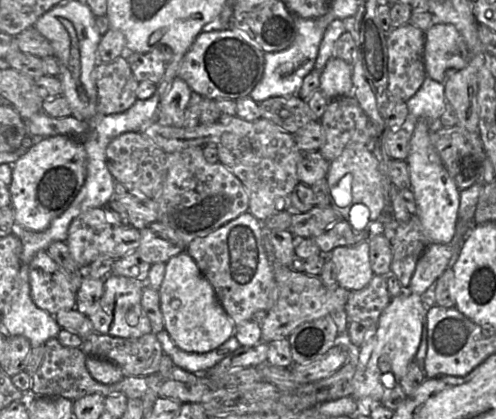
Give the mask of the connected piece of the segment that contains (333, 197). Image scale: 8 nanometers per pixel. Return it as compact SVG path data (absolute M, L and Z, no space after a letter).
M360 143L349 144L339 157L330 162L327 174L330 205L338 211L344 220L350 219L354 205L364 205L369 211L369 221L377 221L385 207L385 195L377 158L371 146Z

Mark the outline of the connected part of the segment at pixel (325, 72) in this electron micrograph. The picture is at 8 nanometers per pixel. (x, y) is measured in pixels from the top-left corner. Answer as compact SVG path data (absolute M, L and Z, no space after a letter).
M331 57L321 72L320 90L329 100L352 94L352 65Z

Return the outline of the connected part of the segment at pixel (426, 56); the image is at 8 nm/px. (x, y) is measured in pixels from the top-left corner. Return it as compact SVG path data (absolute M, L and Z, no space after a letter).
M432 24L425 32L423 60L426 74L444 83L454 72L467 66L471 54L452 24Z

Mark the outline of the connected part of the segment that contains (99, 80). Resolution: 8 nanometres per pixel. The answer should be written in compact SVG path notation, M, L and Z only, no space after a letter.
M126 56L109 63L98 62L95 68L97 114L121 113L137 98L139 82L134 77Z

